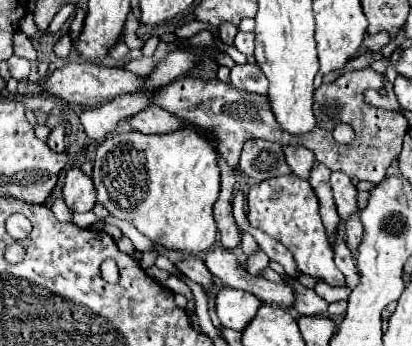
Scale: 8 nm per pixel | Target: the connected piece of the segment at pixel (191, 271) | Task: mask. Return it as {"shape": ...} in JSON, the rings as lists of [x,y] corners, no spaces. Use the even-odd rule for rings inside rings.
{"shape":[[[189,256],[189,258],[181,260],[181,262],[177,264],[177,268],[179,268],[179,270],[181,270],[181,272],[191,280],[191,282],[197,282],[197,284],[203,288],[205,294],[207,294],[207,292],[211,290],[211,286],[215,284],[213,274],[207,270],[207,266],[203,264],[201,258]]]}

